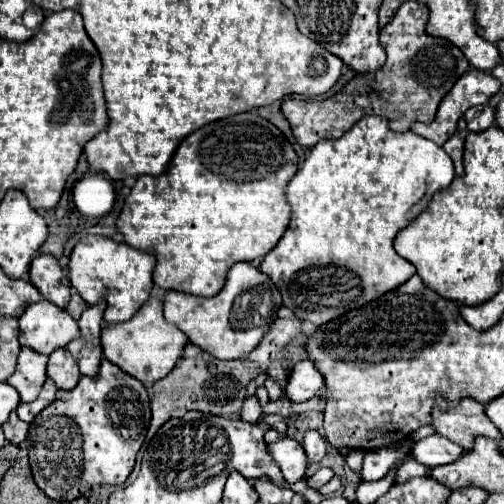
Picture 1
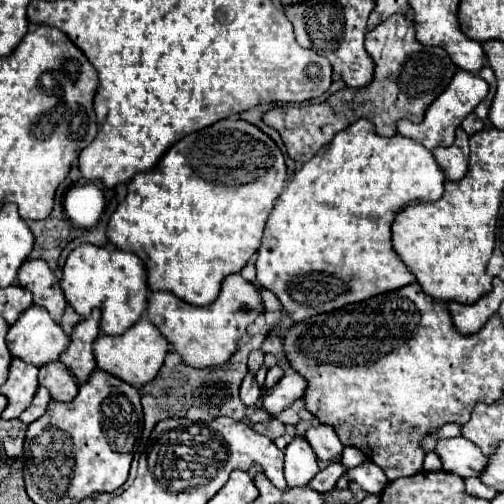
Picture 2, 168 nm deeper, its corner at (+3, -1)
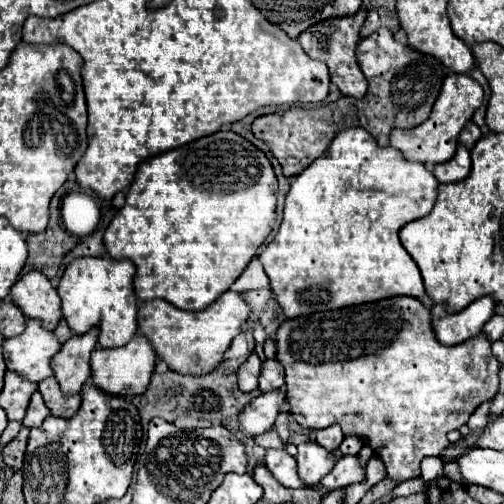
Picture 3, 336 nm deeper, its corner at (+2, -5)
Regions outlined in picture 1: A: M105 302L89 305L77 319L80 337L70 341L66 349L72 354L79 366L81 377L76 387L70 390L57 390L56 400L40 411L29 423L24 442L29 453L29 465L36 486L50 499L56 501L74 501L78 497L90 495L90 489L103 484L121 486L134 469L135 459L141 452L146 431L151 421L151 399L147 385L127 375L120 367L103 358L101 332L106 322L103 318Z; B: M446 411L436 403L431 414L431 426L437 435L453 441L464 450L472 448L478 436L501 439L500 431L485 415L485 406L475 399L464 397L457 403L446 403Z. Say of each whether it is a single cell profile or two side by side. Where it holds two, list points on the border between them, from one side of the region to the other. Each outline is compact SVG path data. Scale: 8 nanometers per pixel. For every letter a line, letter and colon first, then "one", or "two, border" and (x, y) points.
A: two, border (103, 358), (94, 376), (81, 375)
B: one

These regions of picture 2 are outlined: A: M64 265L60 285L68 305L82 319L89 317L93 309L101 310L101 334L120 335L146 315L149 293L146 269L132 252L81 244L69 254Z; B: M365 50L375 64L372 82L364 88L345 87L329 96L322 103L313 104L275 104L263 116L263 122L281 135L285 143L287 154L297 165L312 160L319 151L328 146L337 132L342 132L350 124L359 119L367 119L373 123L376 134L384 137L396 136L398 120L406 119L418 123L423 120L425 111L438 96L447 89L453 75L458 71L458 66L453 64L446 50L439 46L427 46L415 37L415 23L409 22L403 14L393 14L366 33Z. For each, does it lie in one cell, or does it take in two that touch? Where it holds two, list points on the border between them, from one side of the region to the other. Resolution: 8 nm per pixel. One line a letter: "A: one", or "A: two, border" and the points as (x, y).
A: one
B: one

